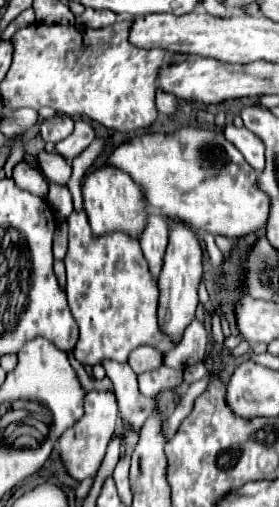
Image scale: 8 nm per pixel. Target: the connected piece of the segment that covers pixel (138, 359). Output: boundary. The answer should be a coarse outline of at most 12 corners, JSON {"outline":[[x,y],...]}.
{"outline":[[138,348],[128,362],[136,374],[162,366],[154,348]]}

